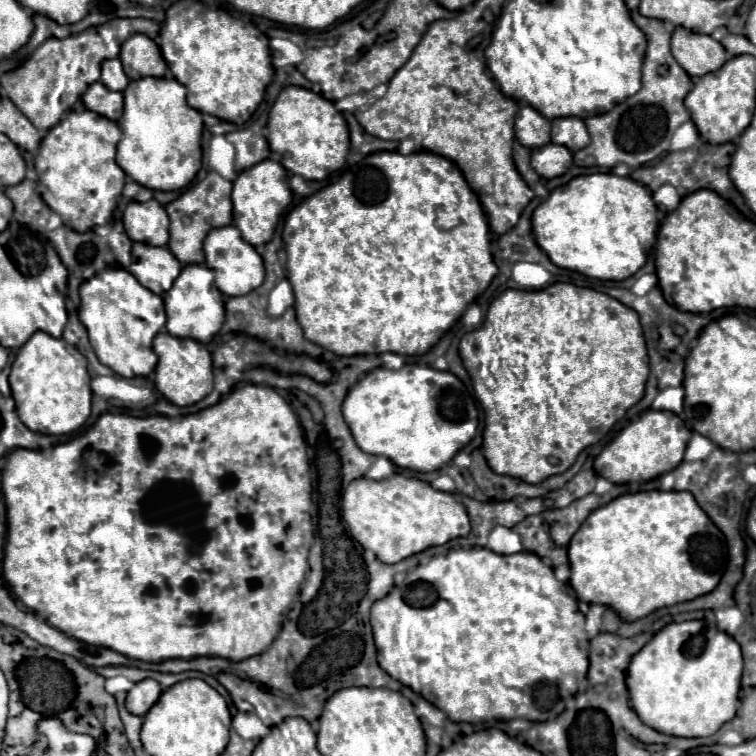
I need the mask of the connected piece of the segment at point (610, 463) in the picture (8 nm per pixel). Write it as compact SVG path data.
M648 410L644 412L636 421L631 421L630 426L626 426L620 432L618 438L614 438L594 460L594 470L598 476L614 482L614 484L628 484L628 482L646 482L652 478L658 478L664 472L674 470L684 456L686 444L690 440L692 432L686 428L686 424L682 422L680 416L672 414L672 412L664 412L664 410Z

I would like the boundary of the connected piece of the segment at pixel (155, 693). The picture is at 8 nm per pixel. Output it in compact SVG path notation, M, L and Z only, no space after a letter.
M142 680L138 682L126 696L126 708L132 712L132 714L138 714L138 716L144 716L152 706L154 702L160 698L162 694L162 688L156 680Z

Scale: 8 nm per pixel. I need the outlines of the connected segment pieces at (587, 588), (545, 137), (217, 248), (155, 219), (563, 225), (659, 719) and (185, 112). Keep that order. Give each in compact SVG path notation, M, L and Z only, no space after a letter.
M652 490L628 493L594 510L574 534L568 548L572 568L570 586L578 600L586 604L604 604L606 608L618 610L626 622L634 622L638 618L646 618L658 608L710 594L726 570L726 556L724 534L696 504L690 492Z
M522 106L514 122L516 140L526 148L546 146L550 142L550 120L538 114L532 106Z
M230 224L224 228L212 230L204 242L204 254L206 254L206 266L216 272L214 282L224 296L242 296L262 284L262 278L264 278L262 258L254 250L254 246L242 240L240 230L236 226Z
M130 202L124 210L124 230L132 242L150 246L168 244L168 214L156 202Z
M612 172L576 176L563 186L560 190L554 190L548 200L544 200L532 214L532 232L538 246L550 256L556 266L576 270L590 278L624 280L636 274L646 264L658 230L656 204L648 188L634 182L632 178L622 178Z
M704 620L664 626L634 654L626 686L636 714L650 728L670 736L712 736L738 710L742 652L738 642Z
M140 78L132 80L124 90L124 114L120 118L122 140L118 144L116 164L126 172L134 182L150 188L150 190L180 190L188 186L196 172L202 166L202 114L188 106L186 102L186 86L182 86L174 78Z

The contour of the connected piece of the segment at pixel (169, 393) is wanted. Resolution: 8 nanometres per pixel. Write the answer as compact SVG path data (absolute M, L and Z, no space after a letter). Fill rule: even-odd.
M160 332L154 338L154 352L158 354L156 390L176 406L192 406L212 392L212 356L204 344L192 338L176 338Z

